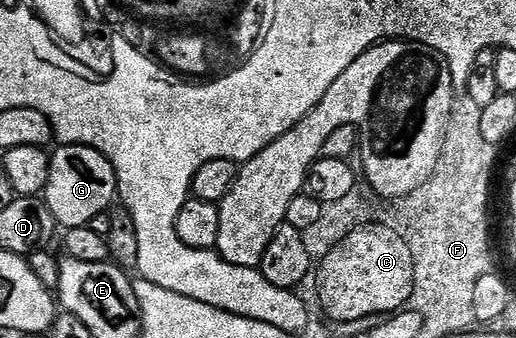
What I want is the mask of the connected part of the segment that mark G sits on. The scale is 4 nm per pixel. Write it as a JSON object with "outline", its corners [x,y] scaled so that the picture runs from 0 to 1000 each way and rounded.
{"outline":[[[116,429],[110,453],[99,456],[101,479],[97,482],[97,530],[89,530],[89,553],[83,565],[85,598],[97,612],[105,636],[110,669],[118,680],[176,666],[182,636],[198,636],[219,615],[217,592],[227,592],[225,521],[221,494],[205,459],[192,453],[182,435],[165,429]]]}

